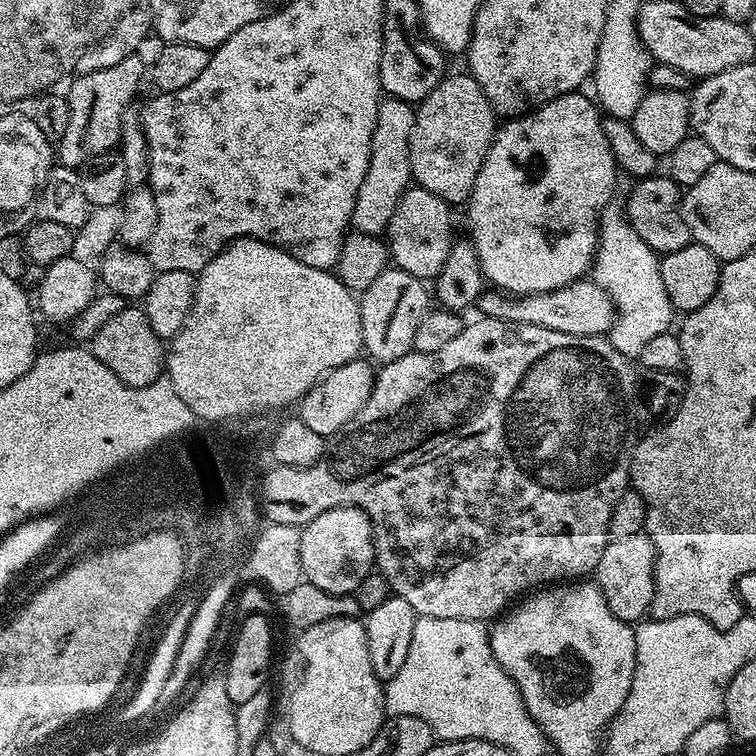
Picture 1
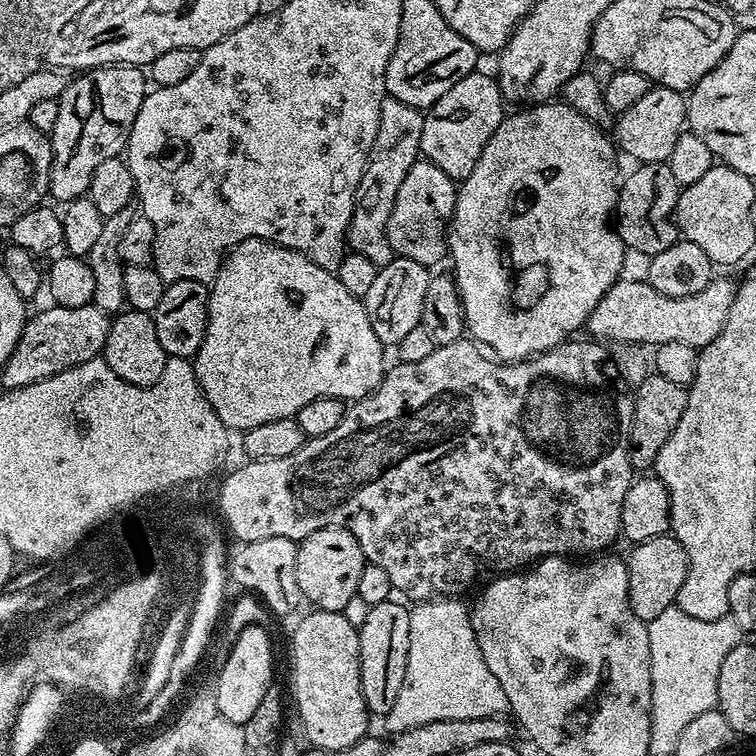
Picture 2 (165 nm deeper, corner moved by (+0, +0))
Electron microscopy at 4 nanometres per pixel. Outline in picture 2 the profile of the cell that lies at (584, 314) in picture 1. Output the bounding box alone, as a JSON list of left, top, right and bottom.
[586,278,737,349]

